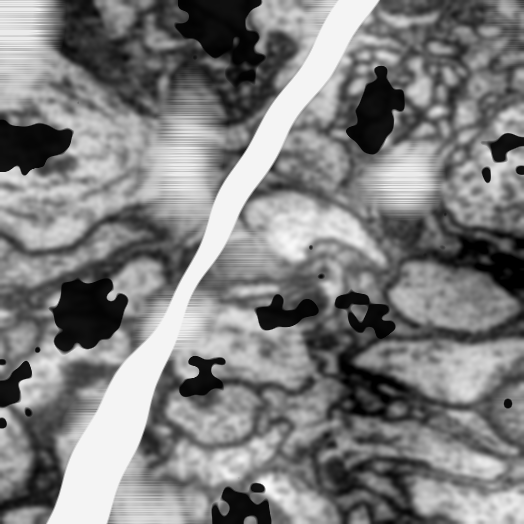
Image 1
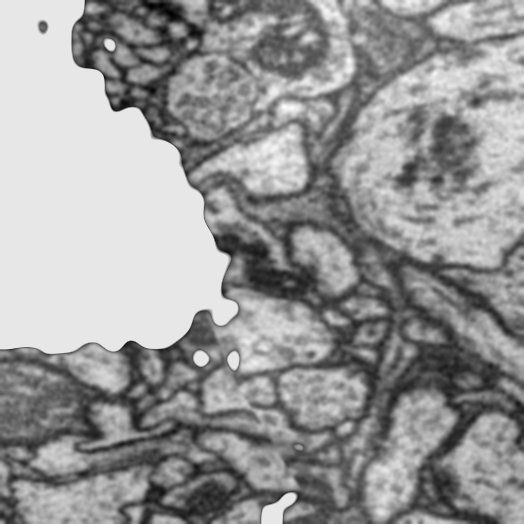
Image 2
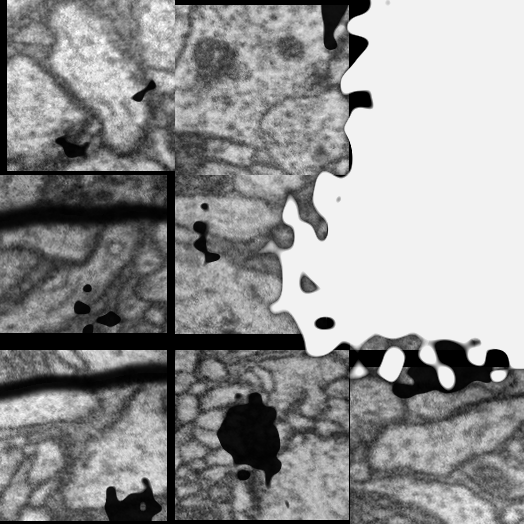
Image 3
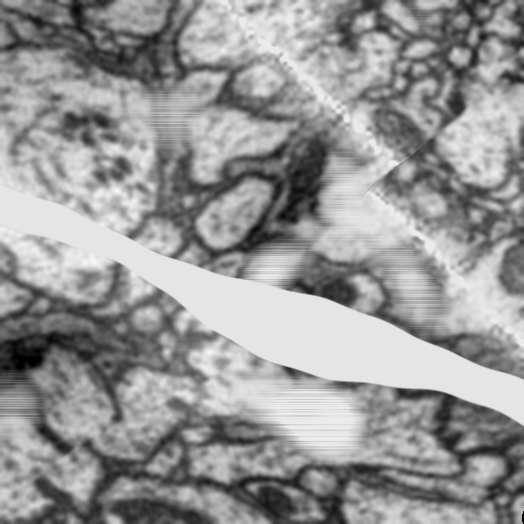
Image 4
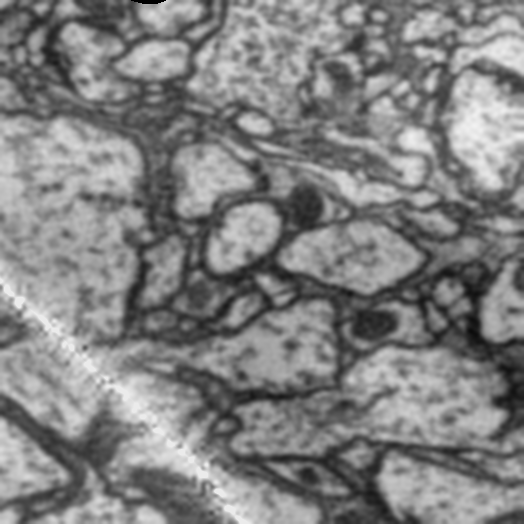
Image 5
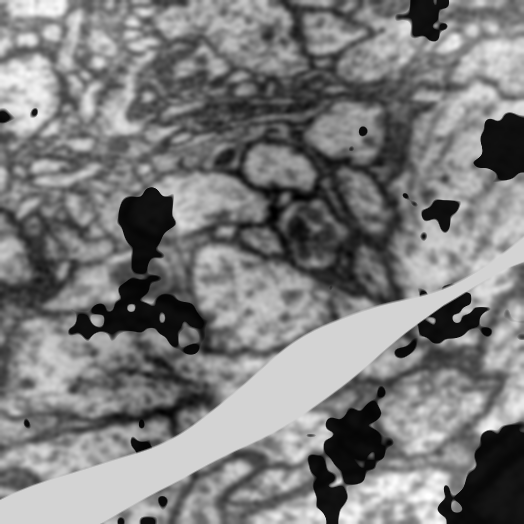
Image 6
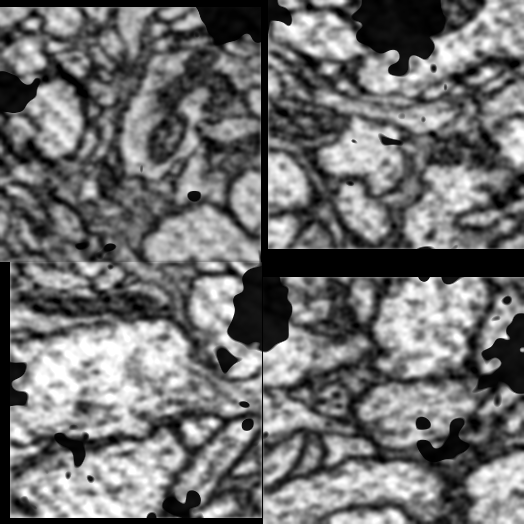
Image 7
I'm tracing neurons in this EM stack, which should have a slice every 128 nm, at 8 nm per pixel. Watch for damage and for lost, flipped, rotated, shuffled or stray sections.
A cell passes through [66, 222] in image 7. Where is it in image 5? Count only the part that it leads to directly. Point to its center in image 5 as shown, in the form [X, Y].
[444, 293]

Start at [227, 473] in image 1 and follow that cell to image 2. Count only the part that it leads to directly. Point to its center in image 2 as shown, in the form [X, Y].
[265, 466]

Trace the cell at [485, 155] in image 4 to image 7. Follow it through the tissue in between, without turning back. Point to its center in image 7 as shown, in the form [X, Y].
[56, 108]

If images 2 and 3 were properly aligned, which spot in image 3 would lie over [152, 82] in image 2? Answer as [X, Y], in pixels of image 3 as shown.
[185, 458]

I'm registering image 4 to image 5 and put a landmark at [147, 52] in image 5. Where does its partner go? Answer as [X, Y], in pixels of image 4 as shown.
[151, 9]

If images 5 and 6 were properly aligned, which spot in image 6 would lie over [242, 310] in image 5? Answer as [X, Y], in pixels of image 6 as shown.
[289, 253]

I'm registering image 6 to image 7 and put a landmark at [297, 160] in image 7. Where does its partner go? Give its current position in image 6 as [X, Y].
[294, 138]

